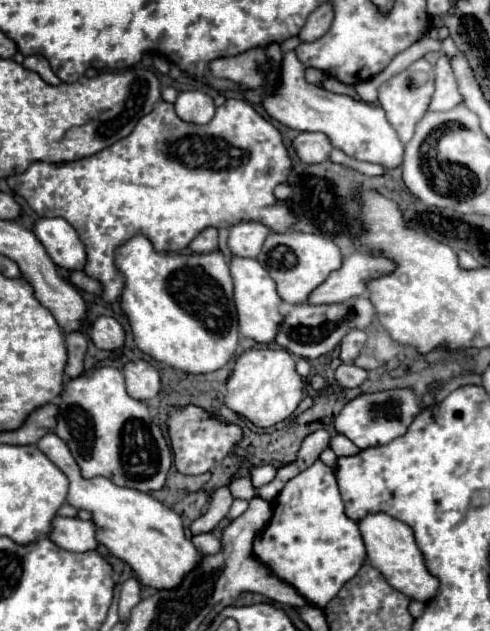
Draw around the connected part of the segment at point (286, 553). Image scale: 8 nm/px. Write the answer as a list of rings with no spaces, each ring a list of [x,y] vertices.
[[[316,459],[308,469],[292,477],[276,495],[276,499],[272,499],[272,519],[254,537],[254,557],[264,563],[274,577],[292,585],[308,603],[320,609],[324,609],[326,603],[340,591],[340,587],[358,573],[366,561],[362,533],[358,525],[346,517],[334,473],[326,463],[322,463],[322,459]]]

